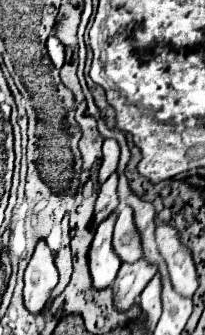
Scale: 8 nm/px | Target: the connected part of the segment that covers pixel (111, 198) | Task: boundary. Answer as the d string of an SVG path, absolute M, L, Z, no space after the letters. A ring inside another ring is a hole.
M114 172L104 186L98 192L98 200L96 200L96 222L100 222L100 218L104 218L104 214L110 214L112 210L116 210L118 206L118 174Z

